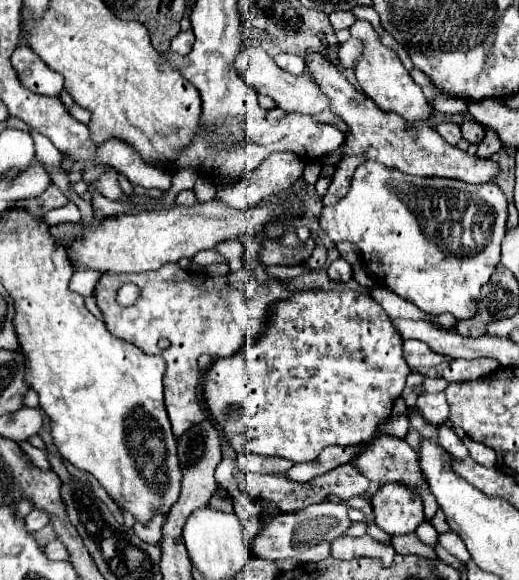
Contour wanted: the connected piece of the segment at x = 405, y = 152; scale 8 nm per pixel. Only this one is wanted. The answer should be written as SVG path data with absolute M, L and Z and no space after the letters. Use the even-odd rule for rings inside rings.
M308 51L306 69L312 73L320 89L328 95L332 113L342 117L348 125L350 133L346 139L344 153L348 155L364 153L372 161L378 161L390 169L400 169L400 173L418 175L418 177L448 177L456 181L468 181L470 185L494 183L496 177L500 175L500 165L496 161L480 159L476 155L472 157L466 151L448 145L428 123L408 123L396 113L382 111L370 97L356 91L342 77L342 73L332 63L328 63L322 55Z

